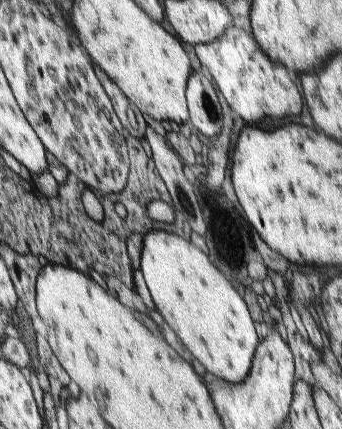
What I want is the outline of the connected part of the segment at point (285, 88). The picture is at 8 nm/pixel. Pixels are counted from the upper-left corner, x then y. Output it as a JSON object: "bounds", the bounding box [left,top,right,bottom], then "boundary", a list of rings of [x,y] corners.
{"bounds":[194,26,303,127],"boundary":[[[231,26],[219,36],[215,42],[196,44],[194,46],[197,58],[211,74],[214,84],[225,98],[228,108],[239,114],[247,125],[257,127],[259,120],[265,116],[285,118],[297,116],[303,106],[303,98],[299,88],[293,82],[290,71],[283,63],[275,62],[259,46],[254,33],[249,34],[239,26]]]}

